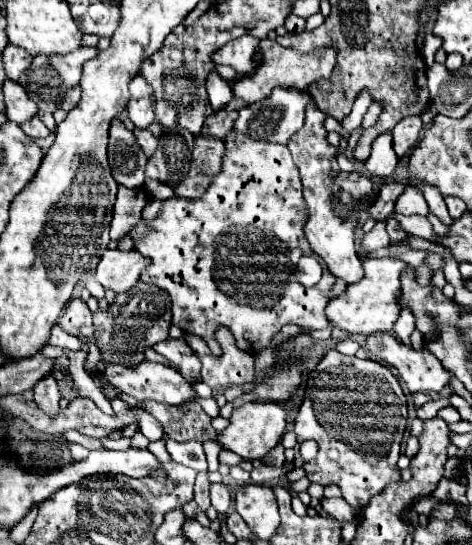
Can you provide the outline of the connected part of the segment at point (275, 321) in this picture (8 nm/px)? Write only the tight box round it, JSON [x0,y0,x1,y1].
[133,132,335,358]

